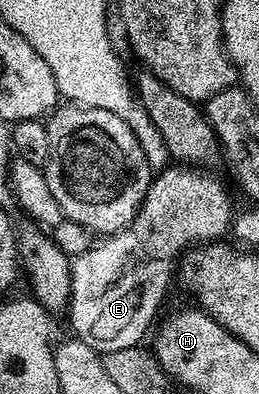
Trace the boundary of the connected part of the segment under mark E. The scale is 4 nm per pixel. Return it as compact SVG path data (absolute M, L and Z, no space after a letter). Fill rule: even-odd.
M182 164L159 171L131 223L73 259L71 298L66 317L70 320L71 333L100 355L137 347L143 341L148 324L153 322L171 280L174 280L184 252L202 243L213 243L227 233L233 215L228 192L214 177L202 172L205 171Z

